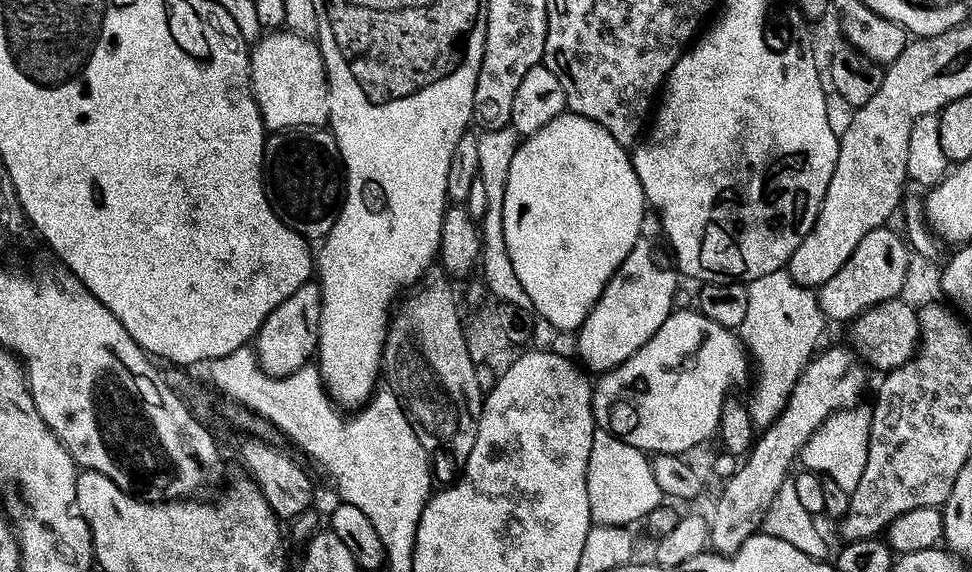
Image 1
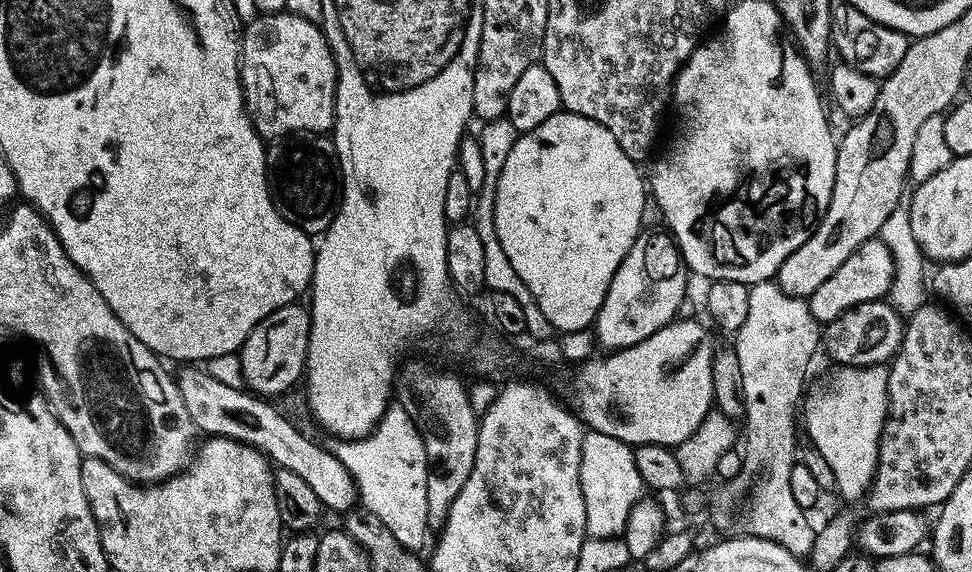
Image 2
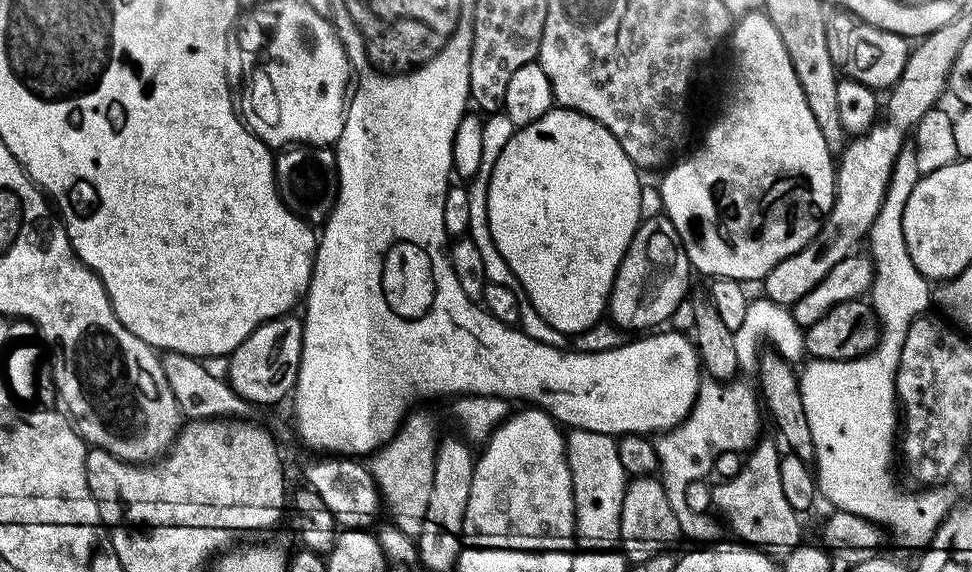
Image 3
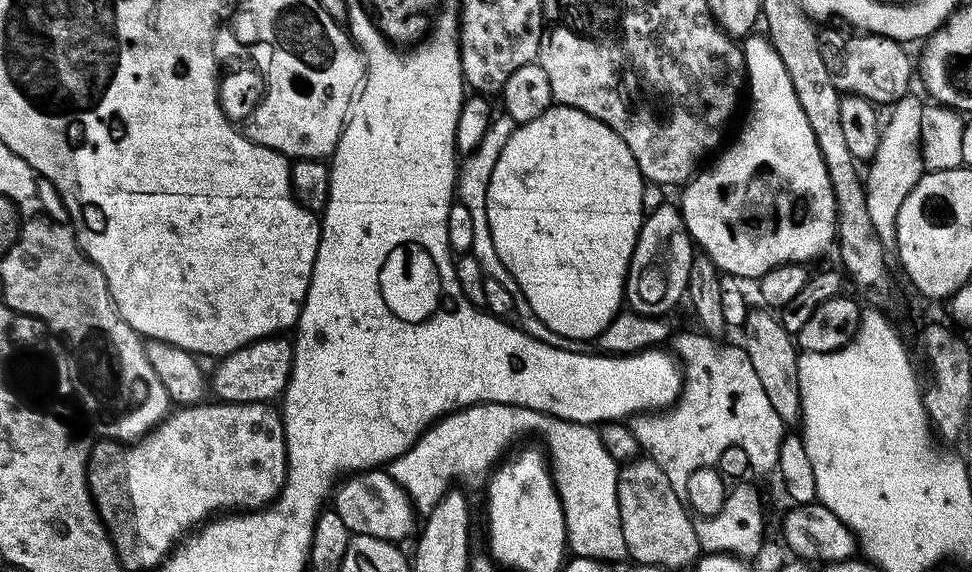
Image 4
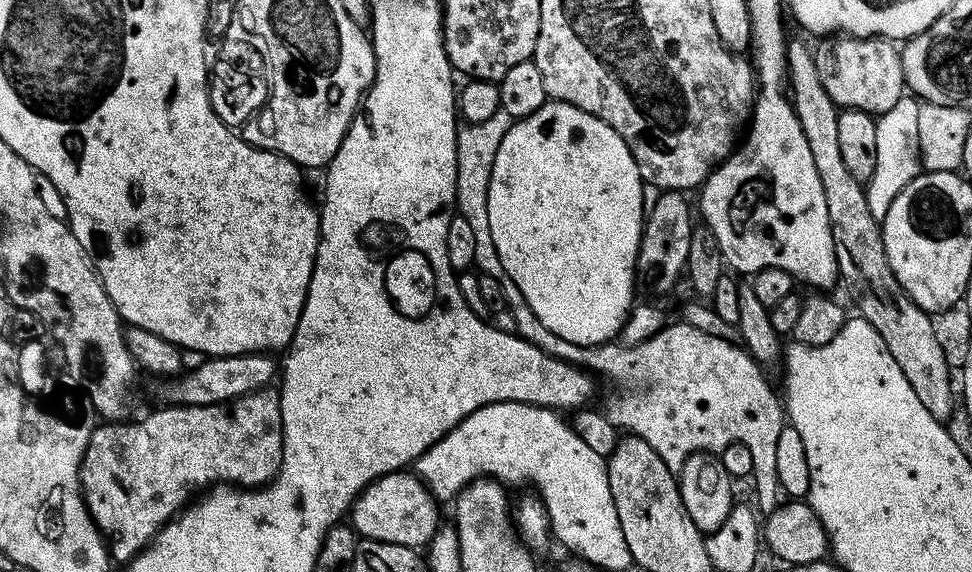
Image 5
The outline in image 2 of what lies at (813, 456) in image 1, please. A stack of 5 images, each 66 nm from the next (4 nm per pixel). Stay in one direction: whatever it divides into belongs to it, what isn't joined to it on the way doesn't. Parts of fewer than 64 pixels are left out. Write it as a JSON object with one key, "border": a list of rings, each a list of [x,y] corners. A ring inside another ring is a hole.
{"border":[[[872,364],[868,368],[840,366],[835,371],[828,385],[808,404],[808,436],[812,439],[809,440],[811,447],[816,448],[834,472],[836,492],[848,500],[856,500],[867,493],[872,475],[876,473],[880,435],[888,417],[888,369],[882,364]]]}

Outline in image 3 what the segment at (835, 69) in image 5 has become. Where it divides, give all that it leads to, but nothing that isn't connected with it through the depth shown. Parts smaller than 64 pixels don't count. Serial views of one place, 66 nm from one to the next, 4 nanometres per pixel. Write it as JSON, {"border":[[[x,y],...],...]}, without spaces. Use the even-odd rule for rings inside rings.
{"border":[[[840,10],[835,14],[837,16],[829,15],[826,19],[826,46],[830,46],[830,58],[837,73],[854,82],[862,82],[862,86],[877,90],[891,89],[908,61],[909,41],[890,30],[867,24],[850,12]]]}

